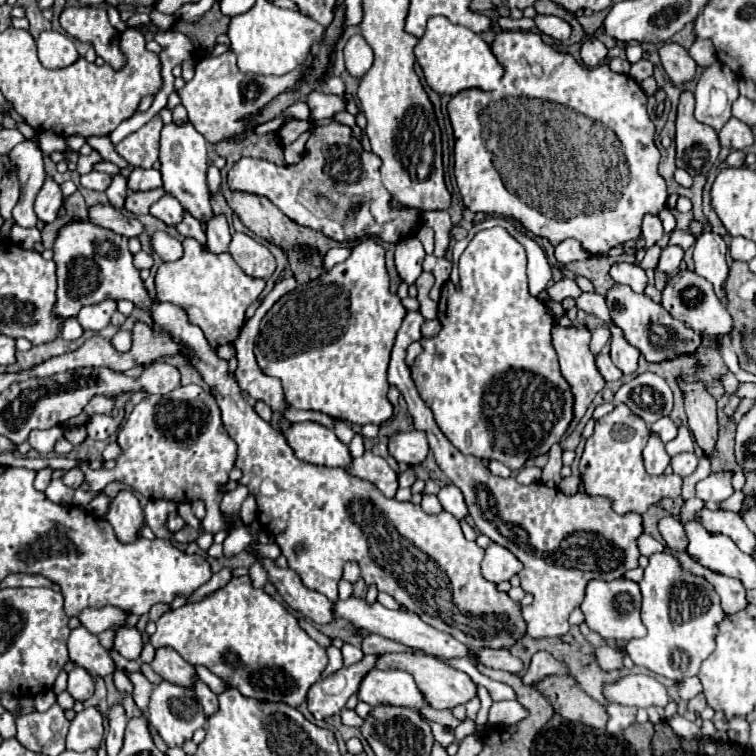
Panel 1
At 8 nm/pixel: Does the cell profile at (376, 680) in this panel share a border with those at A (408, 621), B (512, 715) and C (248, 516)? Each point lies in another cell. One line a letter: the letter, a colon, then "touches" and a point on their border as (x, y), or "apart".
A: apart
B: apart
C: apart

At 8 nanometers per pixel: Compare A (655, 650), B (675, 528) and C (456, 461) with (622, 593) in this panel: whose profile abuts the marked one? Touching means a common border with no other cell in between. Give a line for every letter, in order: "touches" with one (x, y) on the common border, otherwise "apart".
A: touches (640, 615)
B: apart
C: touches (597, 579)

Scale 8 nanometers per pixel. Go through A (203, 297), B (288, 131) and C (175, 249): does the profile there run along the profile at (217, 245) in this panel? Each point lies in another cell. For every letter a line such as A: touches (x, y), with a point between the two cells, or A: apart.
A: touches (216, 253)
B: apart
C: apart

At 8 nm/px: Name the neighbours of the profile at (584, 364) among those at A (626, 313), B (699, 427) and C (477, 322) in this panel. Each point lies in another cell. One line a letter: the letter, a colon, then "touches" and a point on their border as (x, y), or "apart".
A: apart
B: apart
C: touches (564, 378)

